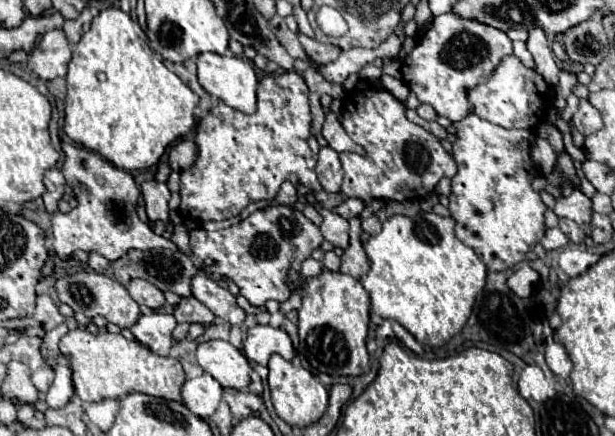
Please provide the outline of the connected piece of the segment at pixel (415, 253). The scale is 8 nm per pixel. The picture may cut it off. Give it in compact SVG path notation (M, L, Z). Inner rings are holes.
M419 212L417 216L391 216L383 222L383 230L371 236L363 248L369 256L369 272L361 280L363 288L371 296L371 310L381 318L397 320L405 330L409 330L421 344L443 346L447 344L465 324L473 310L477 294L485 286L485 264L479 256L455 238L455 220L449 216L439 216L435 212Z

